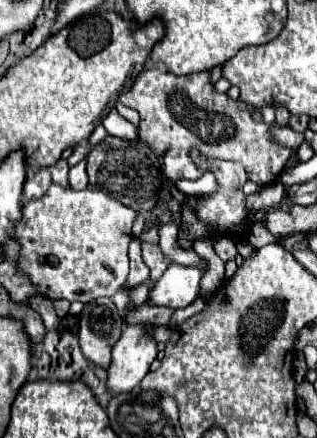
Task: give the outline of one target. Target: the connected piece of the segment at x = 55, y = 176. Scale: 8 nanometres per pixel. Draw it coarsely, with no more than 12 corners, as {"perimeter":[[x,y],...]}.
{"perimeter":[[68,160],[48,166],[52,182],[68,188]]}

